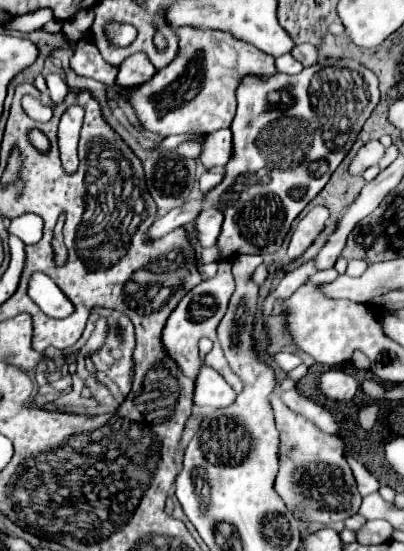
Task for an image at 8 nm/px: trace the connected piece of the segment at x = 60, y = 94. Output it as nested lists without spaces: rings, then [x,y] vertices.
[[[50,73],[46,75],[46,83],[48,83],[48,91],[50,91],[50,97],[60,103],[68,91],[68,85],[64,83],[64,79],[58,75],[58,73]]]

